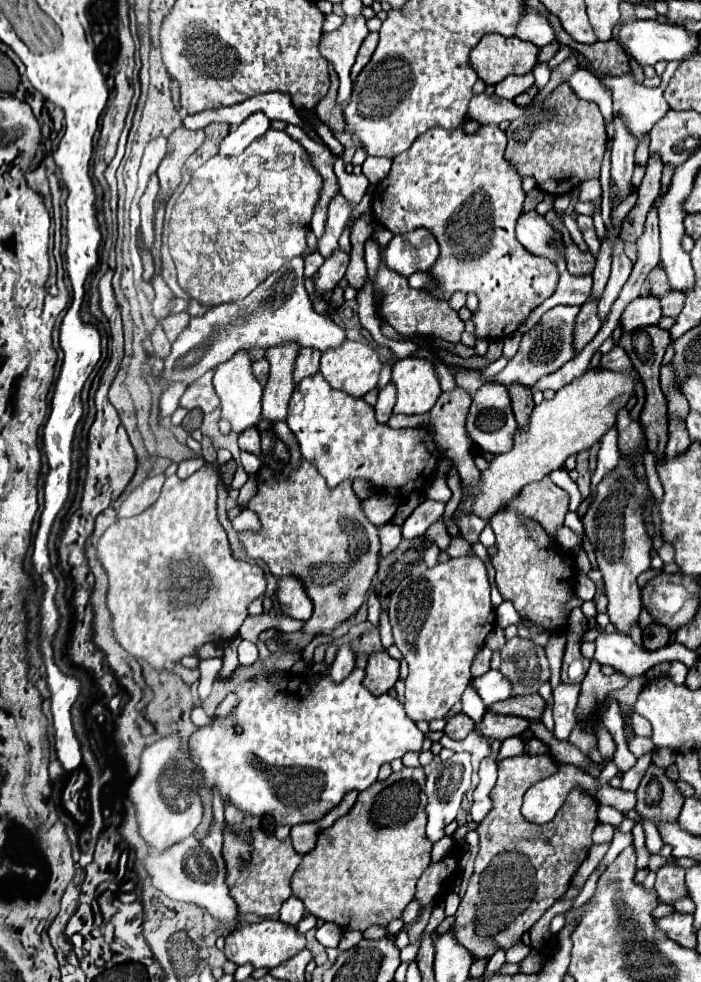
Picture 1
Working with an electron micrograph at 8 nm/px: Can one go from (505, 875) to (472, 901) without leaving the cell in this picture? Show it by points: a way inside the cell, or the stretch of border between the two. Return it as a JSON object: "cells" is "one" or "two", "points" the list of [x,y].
{"cells":"one","points":[[475,899]]}

